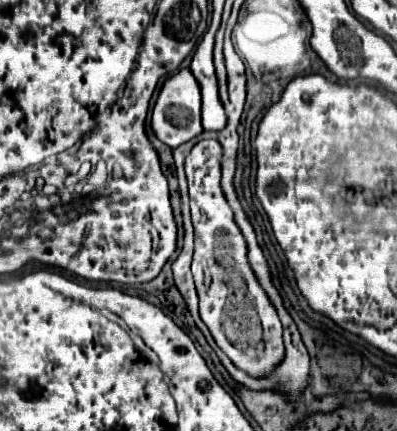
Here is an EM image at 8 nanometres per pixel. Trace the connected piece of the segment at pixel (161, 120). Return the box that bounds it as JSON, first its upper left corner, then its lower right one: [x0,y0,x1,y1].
[151,68,203,148]

